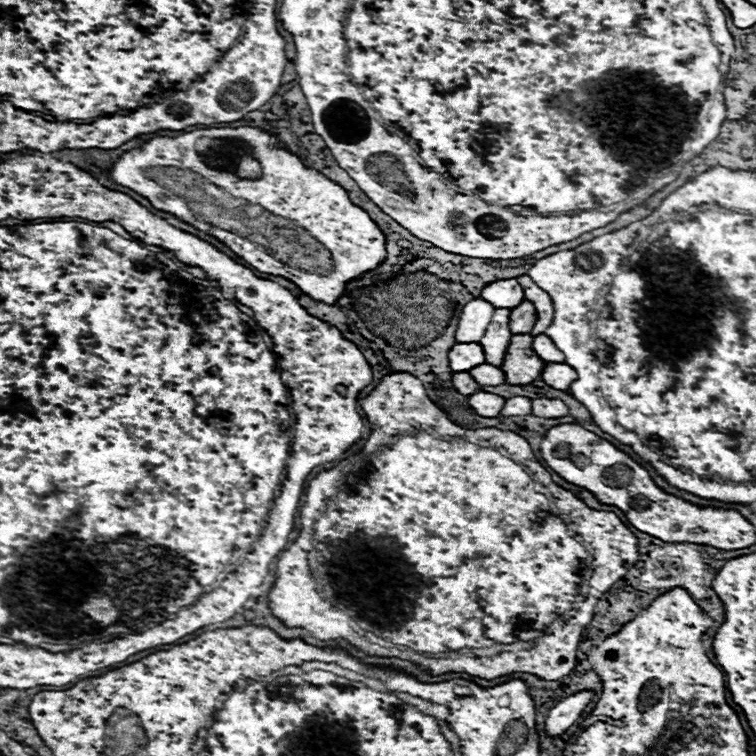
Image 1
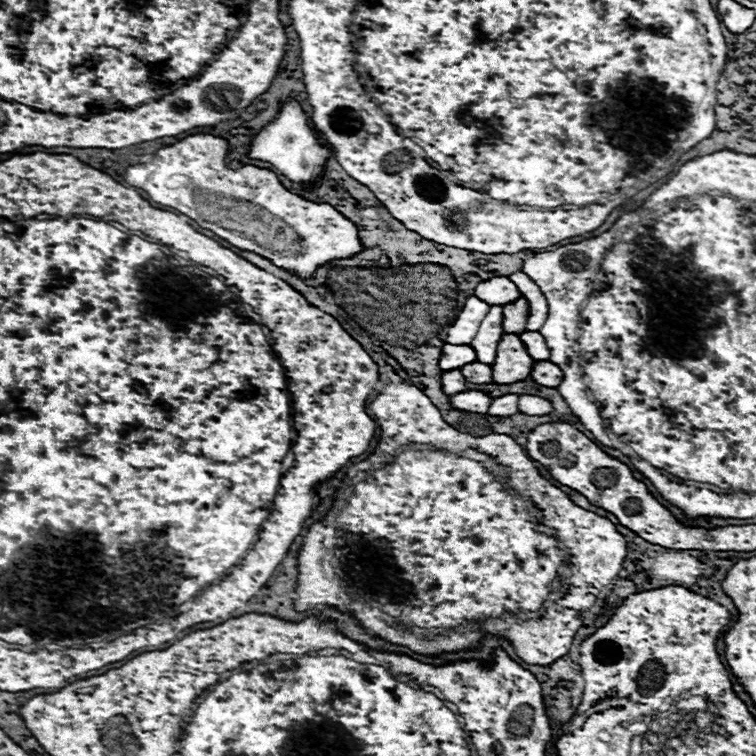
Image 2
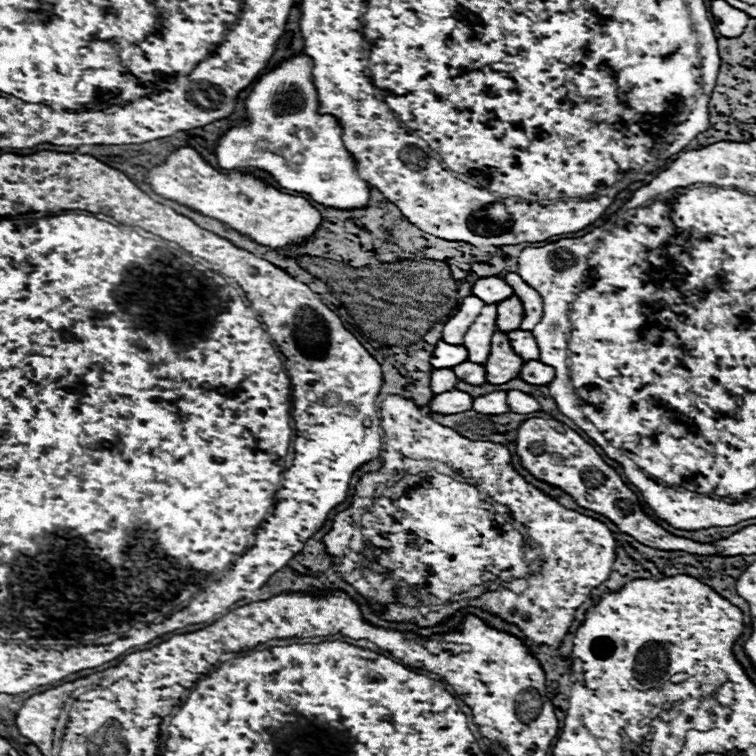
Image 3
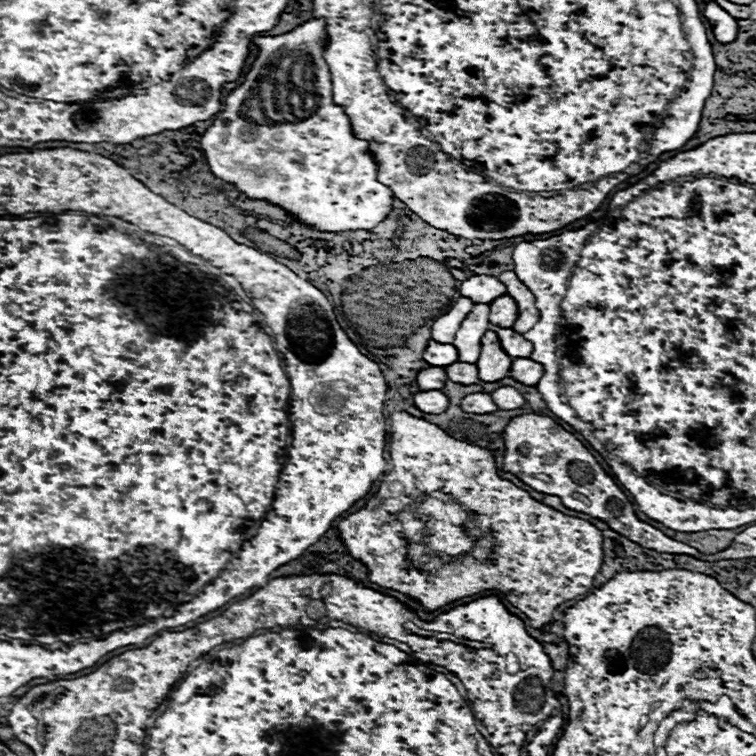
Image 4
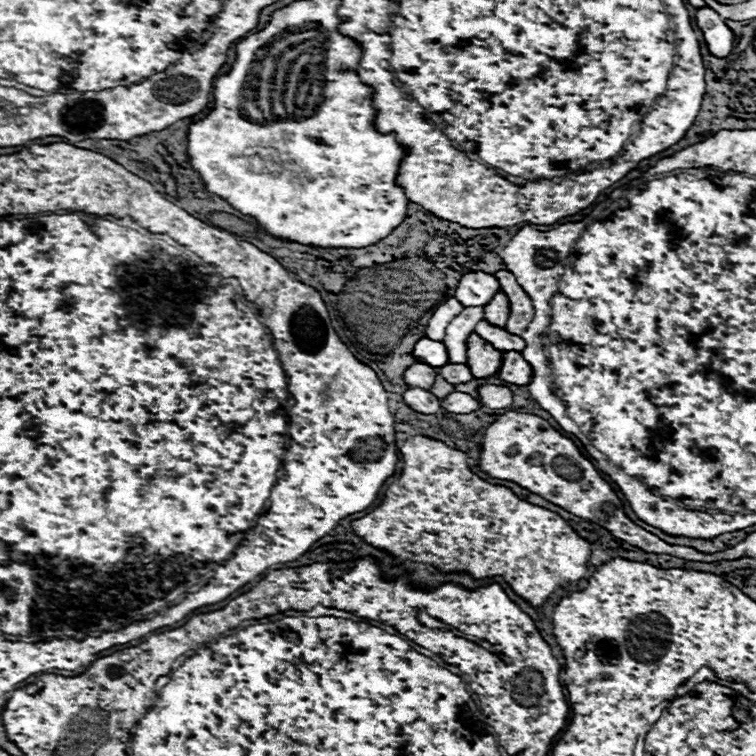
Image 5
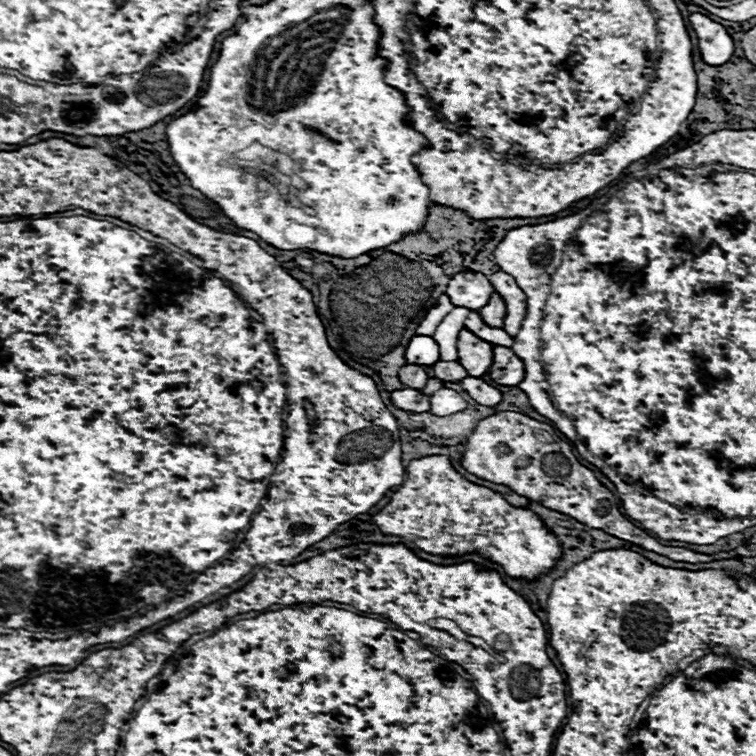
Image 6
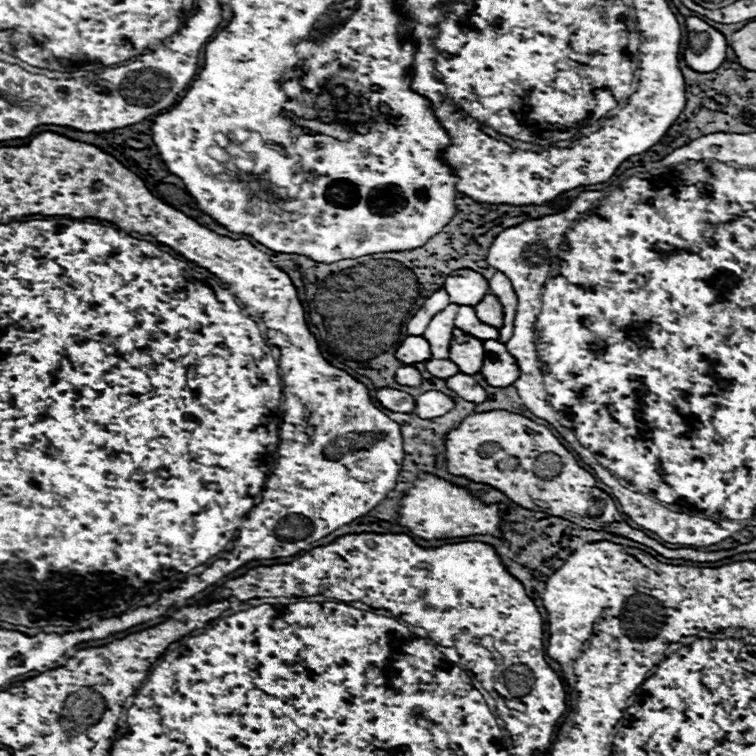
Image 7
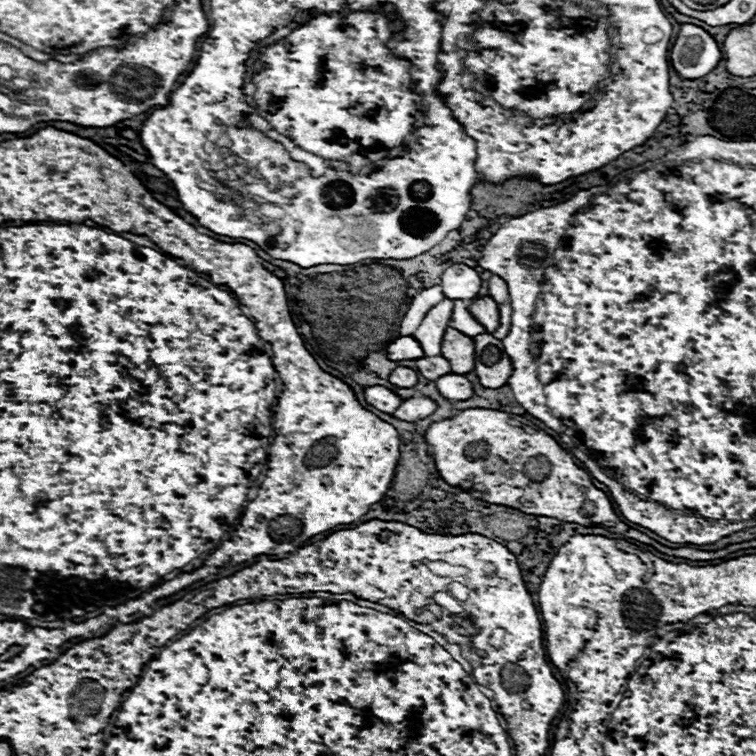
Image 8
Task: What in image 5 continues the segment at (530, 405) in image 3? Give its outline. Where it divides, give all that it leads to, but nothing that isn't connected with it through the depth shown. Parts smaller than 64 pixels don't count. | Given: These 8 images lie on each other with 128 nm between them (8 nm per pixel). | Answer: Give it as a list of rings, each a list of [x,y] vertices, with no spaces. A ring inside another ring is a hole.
[[[492,384],[490,386],[480,386],[478,392],[480,392],[482,404],[488,406],[488,408],[494,408],[494,410],[508,408],[514,402],[514,396],[512,396],[510,388],[506,388],[506,386],[492,386]]]

